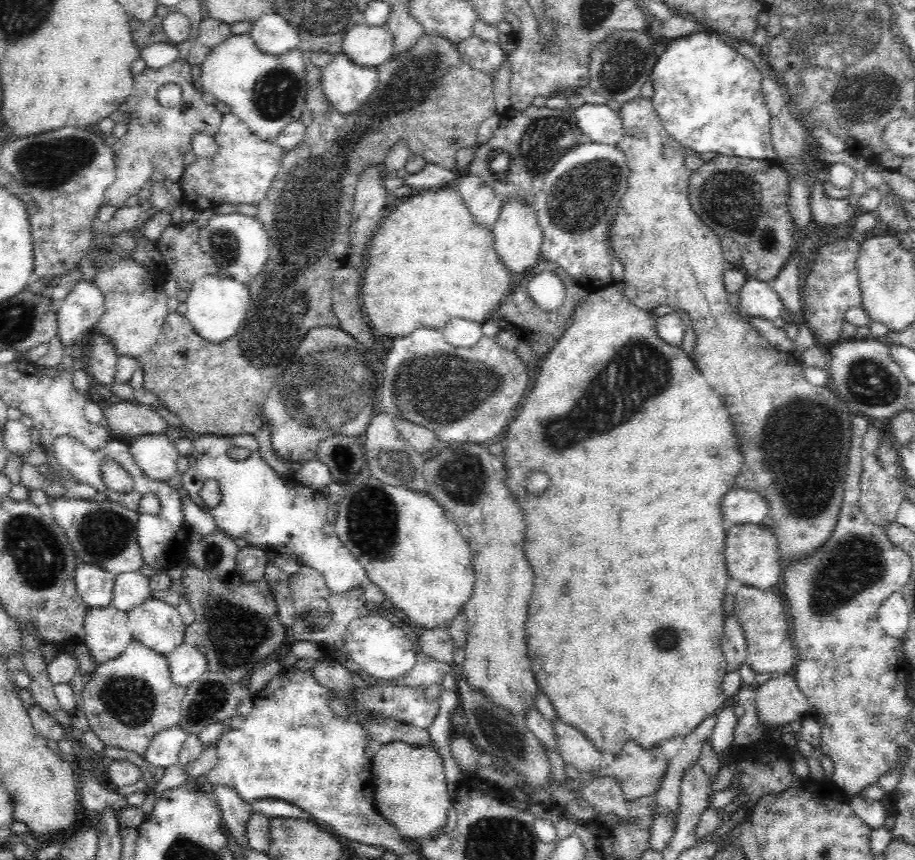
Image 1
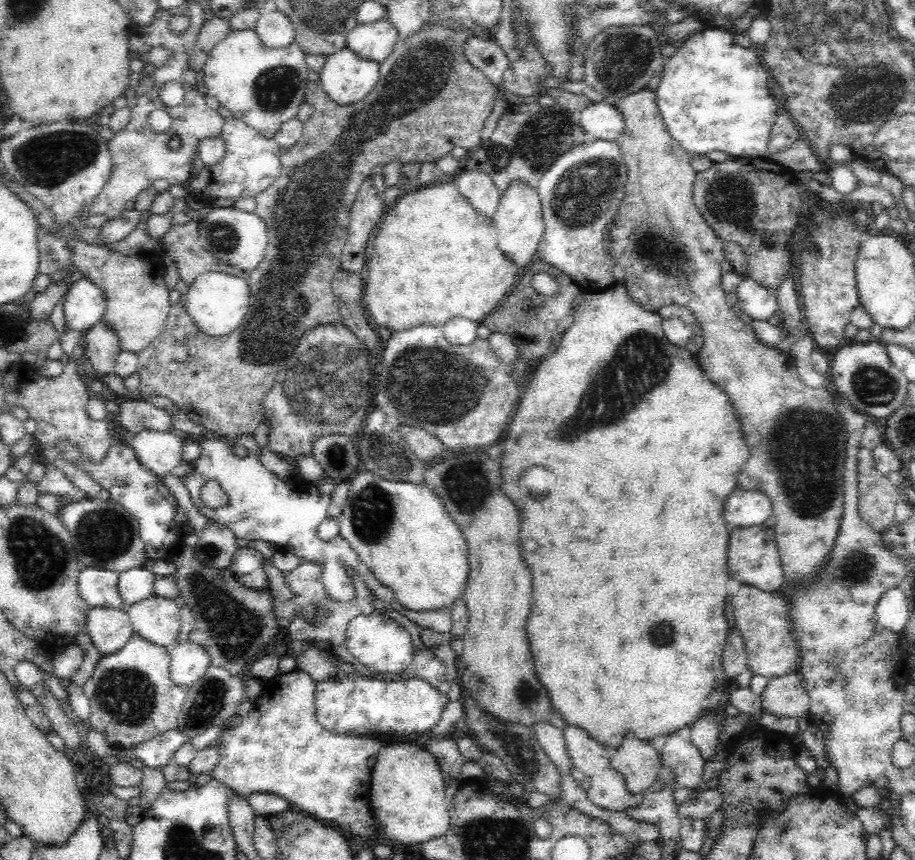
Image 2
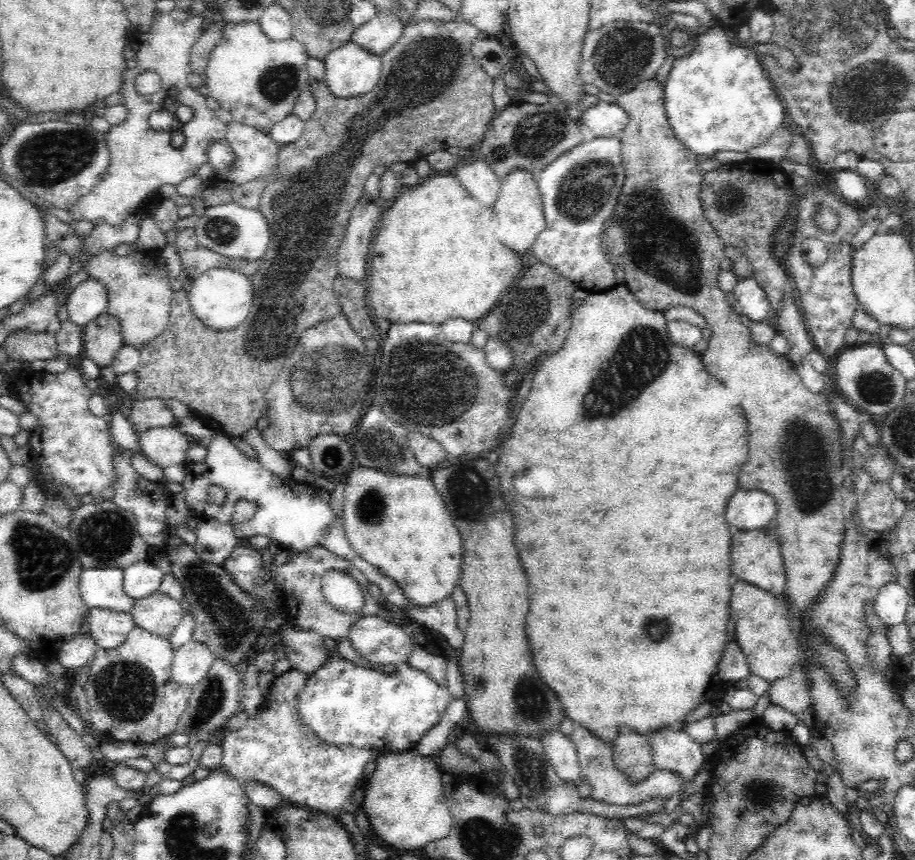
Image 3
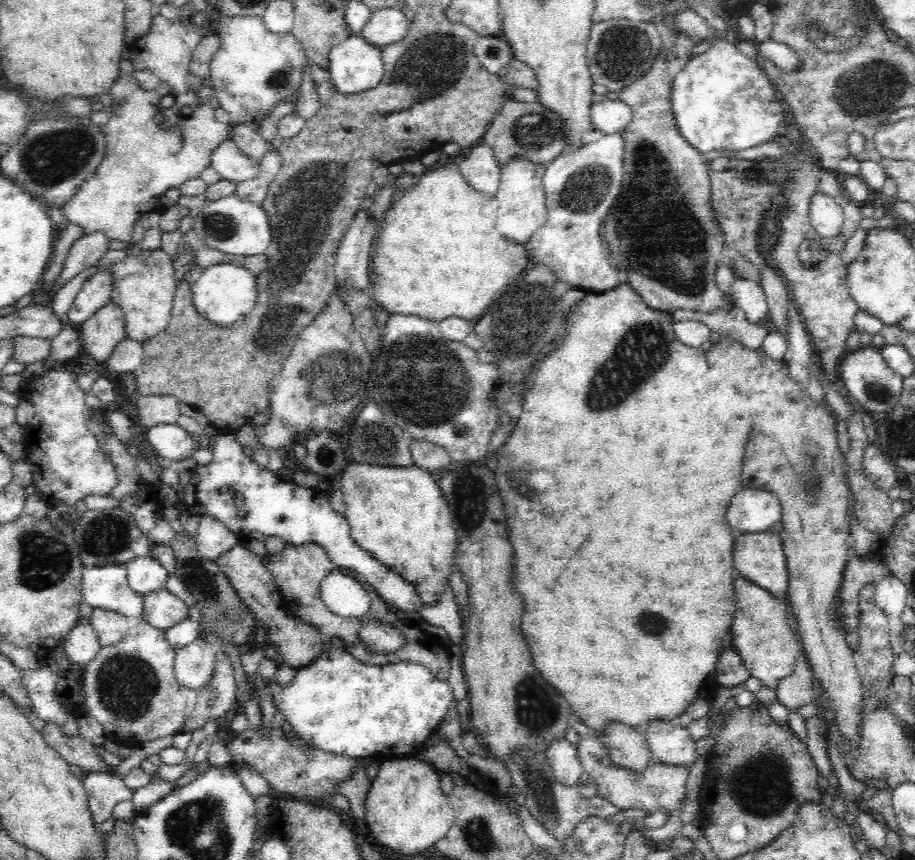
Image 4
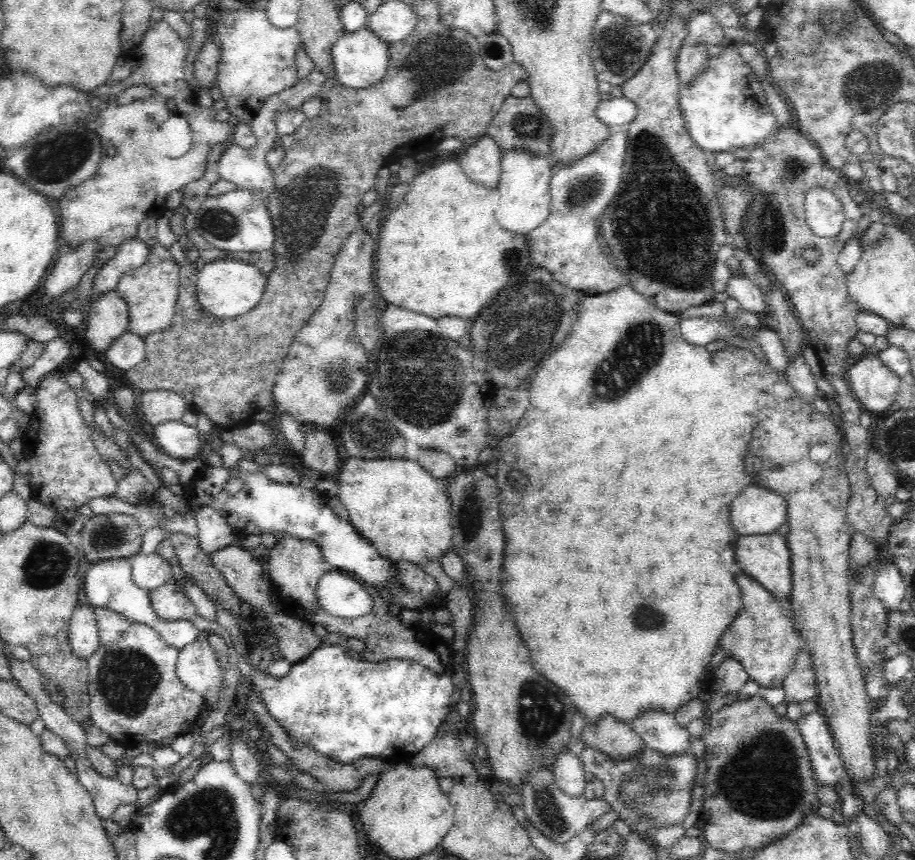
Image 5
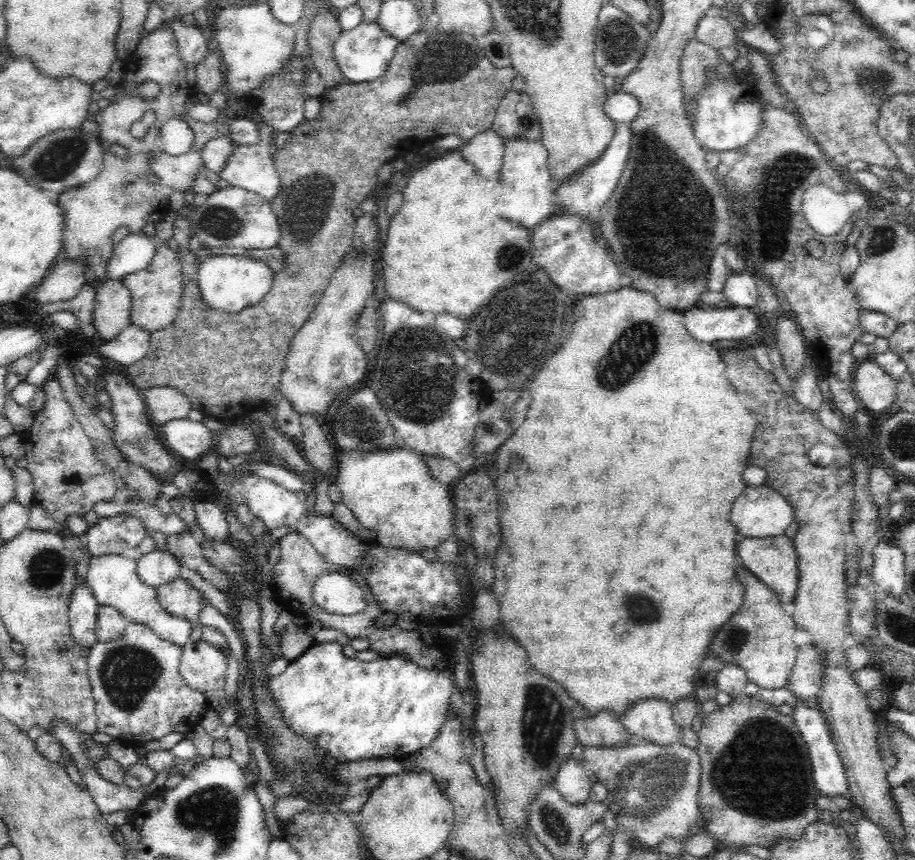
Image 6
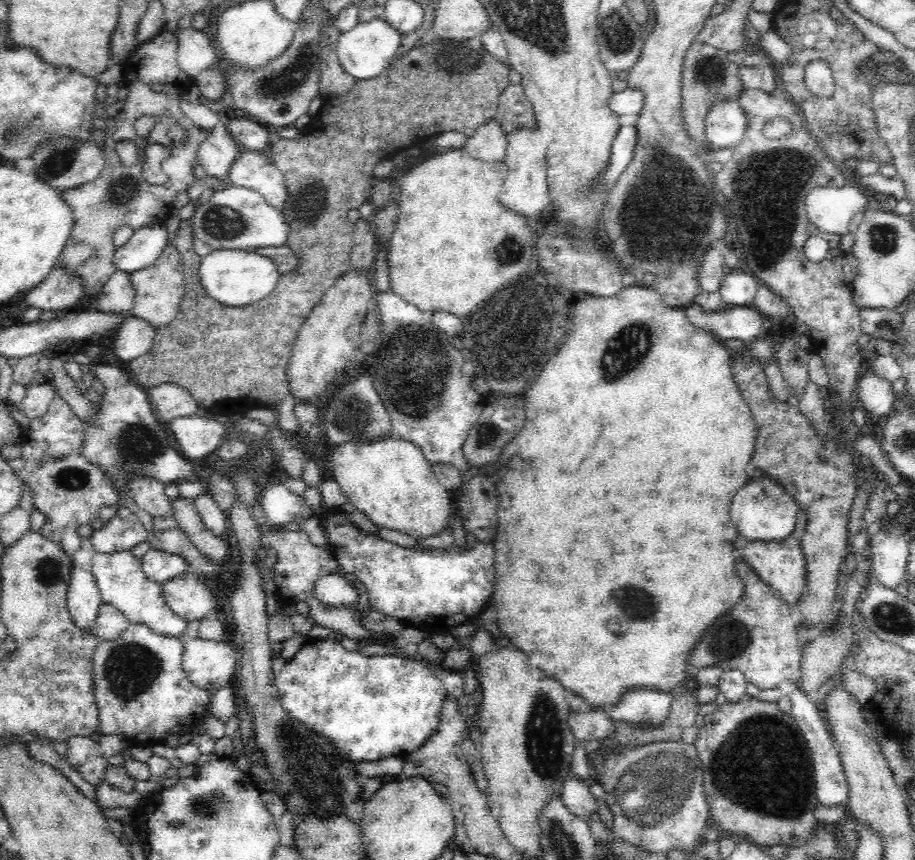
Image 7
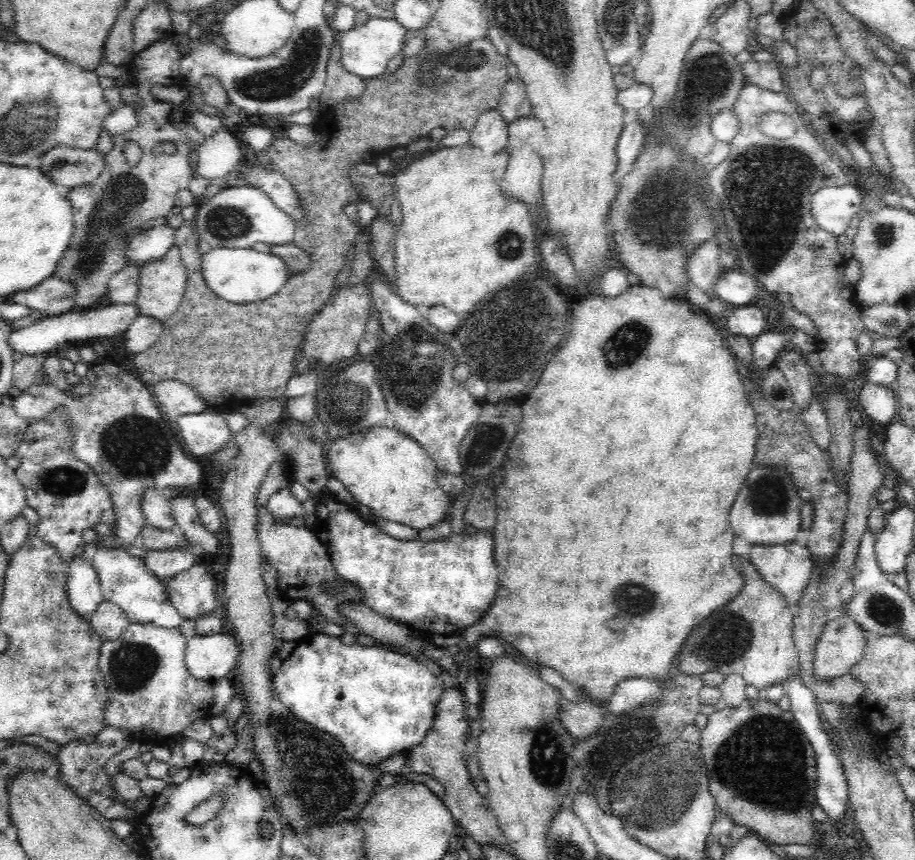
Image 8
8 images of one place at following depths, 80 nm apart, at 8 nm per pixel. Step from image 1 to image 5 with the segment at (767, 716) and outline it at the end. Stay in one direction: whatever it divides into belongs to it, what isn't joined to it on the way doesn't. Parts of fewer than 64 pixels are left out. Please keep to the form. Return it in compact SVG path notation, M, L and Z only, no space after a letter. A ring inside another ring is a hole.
M804 648L798 652L792 672L784 679L785 704L804 703L818 697L817 676L811 654Z

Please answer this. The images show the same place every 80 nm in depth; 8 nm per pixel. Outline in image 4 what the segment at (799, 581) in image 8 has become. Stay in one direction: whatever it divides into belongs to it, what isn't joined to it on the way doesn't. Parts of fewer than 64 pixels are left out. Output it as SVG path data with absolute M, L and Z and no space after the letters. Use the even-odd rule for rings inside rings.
M779 528L739 536L734 544L733 562L735 574L747 578L760 588L765 588L779 601L786 600L789 589L789 574Z

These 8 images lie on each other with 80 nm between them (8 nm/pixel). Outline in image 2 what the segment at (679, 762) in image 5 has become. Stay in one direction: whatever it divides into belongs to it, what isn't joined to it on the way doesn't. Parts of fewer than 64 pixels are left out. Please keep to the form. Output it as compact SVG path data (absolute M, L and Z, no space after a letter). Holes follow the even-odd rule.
M568 725L563 732L568 753L570 753L576 769L581 772L581 775L589 776L590 778L591 787L587 790L587 795L596 806L606 810L613 810L614 812L622 812L626 808L638 806L645 797L646 791L656 792L669 785L667 784L668 780L659 777L642 792L628 792L625 778L610 765L613 753L612 748L606 747L604 744L600 744L597 740L592 739L586 731L578 726Z

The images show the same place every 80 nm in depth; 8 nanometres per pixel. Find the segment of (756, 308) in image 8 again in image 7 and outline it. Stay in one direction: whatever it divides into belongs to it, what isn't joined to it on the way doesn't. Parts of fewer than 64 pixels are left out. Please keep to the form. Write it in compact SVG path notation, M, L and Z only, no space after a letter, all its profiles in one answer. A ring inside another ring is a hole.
M698 303L685 307L689 321L698 328L721 339L754 341L762 328L763 314L753 306L735 307L729 311L705 311Z

